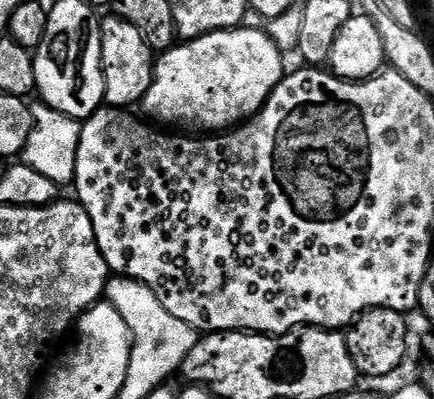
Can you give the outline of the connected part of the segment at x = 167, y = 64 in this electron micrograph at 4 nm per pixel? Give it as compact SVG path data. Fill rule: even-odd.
M247 28L223 29L220 33L210 33L195 41L183 41L162 54L155 63L153 83L141 102L141 109L148 113L146 116L152 122L167 127L188 125L191 131L226 131L254 117L283 80L285 68L283 53L275 46L274 39L259 29Z

